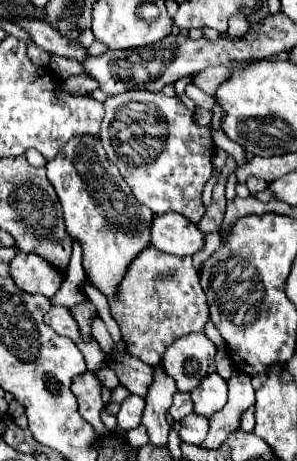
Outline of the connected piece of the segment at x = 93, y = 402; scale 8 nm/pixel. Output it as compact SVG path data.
M87 371L83 375L77 375L73 379L73 385L71 385L71 391L75 393L77 397L77 403L79 403L79 413L83 419L87 419L87 422L93 425L98 437L105 437L105 433L109 431L99 413L103 409L103 401L101 401L101 381L95 377L95 373Z

